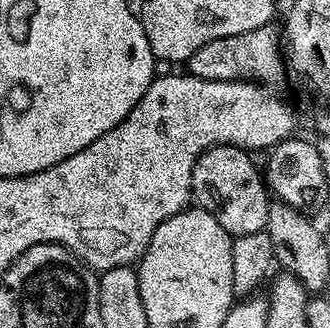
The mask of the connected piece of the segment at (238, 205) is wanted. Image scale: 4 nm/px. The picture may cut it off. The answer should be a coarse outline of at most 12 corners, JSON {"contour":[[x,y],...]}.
{"contour":[[240,147],[198,157],[192,195],[231,237],[266,230],[272,199]]}

